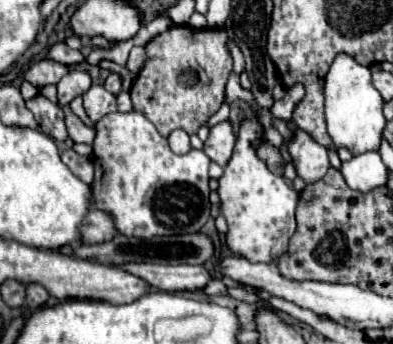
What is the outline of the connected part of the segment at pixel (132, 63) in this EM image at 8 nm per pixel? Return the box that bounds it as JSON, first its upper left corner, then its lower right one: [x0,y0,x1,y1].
[127,46,145,74]

